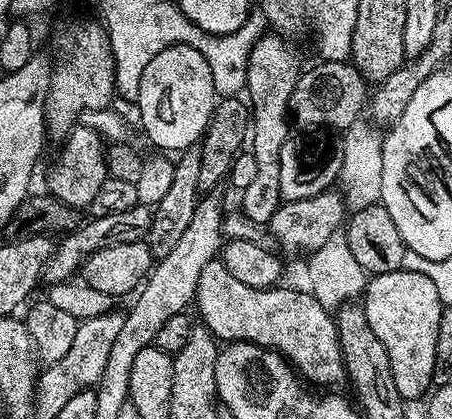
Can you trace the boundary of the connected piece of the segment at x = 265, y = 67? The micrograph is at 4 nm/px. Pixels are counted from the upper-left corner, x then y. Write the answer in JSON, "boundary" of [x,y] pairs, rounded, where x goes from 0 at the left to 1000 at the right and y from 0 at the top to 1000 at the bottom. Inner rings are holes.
{"boundary":[[[580,88],[562,107],[549,138],[544,227],[558,253],[553,265],[553,358],[562,387],[571,394],[571,413],[562,420],[560,437],[544,442],[544,451],[529,458],[527,473],[531,473],[529,501],[555,532],[569,537],[600,535],[606,508],[619,496],[624,482],[615,442],[615,403],[624,356],[639,348],[642,341],[642,332],[637,332],[642,248],[650,203],[668,177],[662,126],[635,103],[639,98],[635,91],[608,91]]]}

